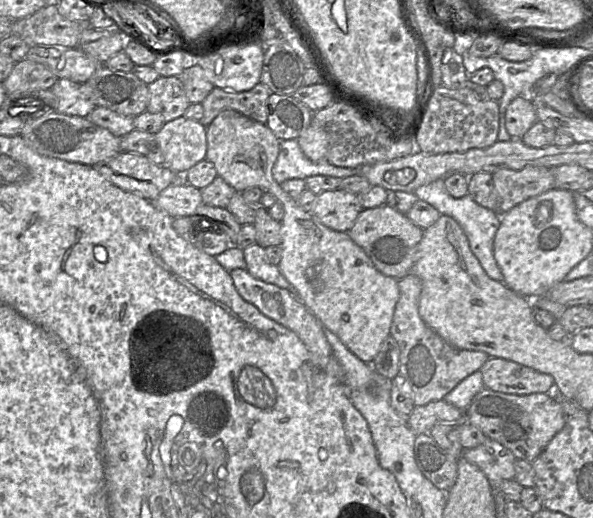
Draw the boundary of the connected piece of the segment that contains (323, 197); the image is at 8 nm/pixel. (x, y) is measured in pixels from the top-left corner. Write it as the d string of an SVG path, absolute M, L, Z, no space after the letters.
M337 189L317 195L311 213L326 227L348 232L362 210L363 206L357 195Z

